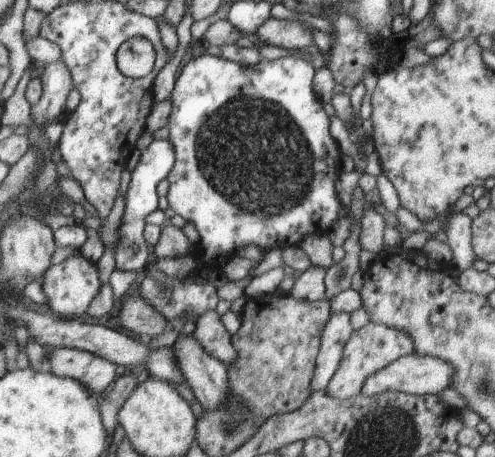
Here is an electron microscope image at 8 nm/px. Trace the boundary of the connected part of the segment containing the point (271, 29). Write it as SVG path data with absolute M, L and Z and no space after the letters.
M273 17L260 26L255 35L267 45L282 47L285 50L299 49L305 52L313 42L313 34L307 24Z

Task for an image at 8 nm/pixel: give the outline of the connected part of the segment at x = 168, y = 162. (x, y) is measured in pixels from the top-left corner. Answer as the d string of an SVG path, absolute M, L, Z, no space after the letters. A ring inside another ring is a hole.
M154 140L144 151L141 152L140 160L131 173L131 181L126 192L125 214L120 226L120 241L114 248L116 270L139 272L152 263L154 258L146 236L144 235L148 224L147 217L159 208L159 194L157 186L163 179L167 179L173 170L176 161L174 143L167 140Z

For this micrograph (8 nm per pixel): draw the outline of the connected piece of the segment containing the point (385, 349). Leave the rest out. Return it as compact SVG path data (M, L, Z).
M369 321L365 323L365 326L351 331L347 344L345 344L342 361L339 363L335 376L333 376L328 384L327 392L333 398L338 398L339 400L345 400L350 396L357 396L367 376L377 373L378 370L383 369L393 361L397 361L398 358L413 354L414 350L414 343L408 334Z

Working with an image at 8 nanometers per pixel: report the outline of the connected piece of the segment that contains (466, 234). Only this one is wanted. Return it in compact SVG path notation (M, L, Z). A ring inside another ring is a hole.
M453 211L446 216L444 232L447 246L452 254L450 264L455 265L459 272L471 267L475 258L470 241L471 221L462 211Z

